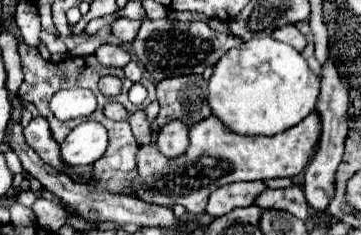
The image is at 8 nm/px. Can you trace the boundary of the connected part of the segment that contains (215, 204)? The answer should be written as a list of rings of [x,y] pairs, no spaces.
[[[263,181],[223,185],[211,193],[211,199],[207,203],[207,213],[213,217],[219,217],[233,211],[235,207],[249,207],[265,189],[267,185]]]

